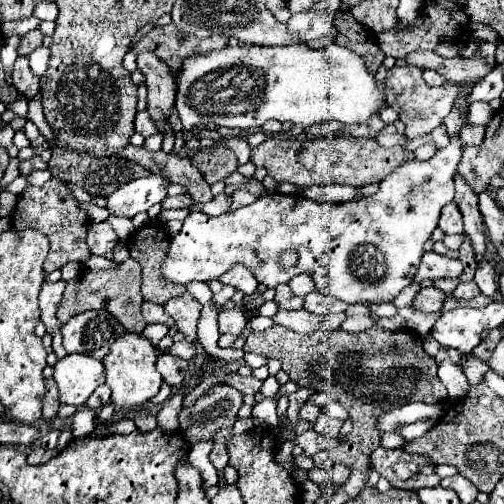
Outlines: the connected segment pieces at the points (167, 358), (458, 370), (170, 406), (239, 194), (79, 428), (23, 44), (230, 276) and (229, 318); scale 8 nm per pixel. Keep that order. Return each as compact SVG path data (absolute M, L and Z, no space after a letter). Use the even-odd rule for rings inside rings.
M161 354L157 358L157 370L169 386L177 386L185 378L187 362L183 358L177 358L177 356L171 356L171 354Z
M445 360L445 362L439 366L439 378L441 378L441 382L445 384L451 400L461 400L461 398L465 398L465 394L467 394L467 390L469 390L469 382L467 382L461 366L453 364L451 360Z
M175 394L171 398L167 398L159 412L157 412L157 426L161 426L163 432L175 432L177 430L177 414L181 408L181 394Z
M236 190L232 194L232 205L230 208L230 212L236 210L237 208L241 208L243 206L247 206L255 202L257 197L245 190Z
M79 408L79 412L73 414L73 422L71 422L73 438L85 438L93 430L95 430L95 412L89 408Z
M31 30L31 32L27 32L25 36L21 36L17 54L19 54L19 56L29 56L37 46L41 46L41 38L43 38L43 34L41 34L39 30Z
M233 266L233 270L229 270L219 280L223 284L233 286L235 290L241 290L245 296L249 296L249 294L253 294L257 290L257 280L253 278L253 274L249 270L245 270L245 266Z
M221 308L219 310L219 332L229 332L229 334L235 334L239 336L243 332L247 324L247 318L243 316L241 310L235 310L235 308Z

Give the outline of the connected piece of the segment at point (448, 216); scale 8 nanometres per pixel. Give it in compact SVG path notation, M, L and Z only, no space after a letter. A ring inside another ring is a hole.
M449 202L447 206L443 206L441 218L439 218L439 228L441 228L445 234L463 234L461 212L459 212L459 208L457 208L455 202Z

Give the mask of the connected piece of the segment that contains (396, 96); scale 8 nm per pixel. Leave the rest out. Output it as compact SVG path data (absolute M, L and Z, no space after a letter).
M399 64L393 66L391 70L387 70L387 104L399 114L399 120L405 120L405 138L413 140L413 138L421 138L423 134L435 130L437 126L443 124L445 114L451 112L455 100L457 100L457 92L459 92L459 84L455 82L445 82L445 86L439 88L431 88L425 84L423 80L423 70L417 66L409 66L409 64Z

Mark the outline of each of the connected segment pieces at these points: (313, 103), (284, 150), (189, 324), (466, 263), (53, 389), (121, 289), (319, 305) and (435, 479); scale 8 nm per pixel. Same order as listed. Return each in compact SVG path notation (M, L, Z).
M307 44L297 46L225 46L205 54L191 56L183 62L181 70L173 74L177 84L175 110L189 130L197 124L207 128L233 126L241 130L261 128L267 120L293 122L297 126L311 126L323 120L341 120L343 124L367 122L369 116L379 114L385 106L385 88L377 86L377 80L367 72L361 56L337 44L327 44L321 50L313 50Z
M277 134L269 136L263 144L253 148L251 162L257 168L265 168L271 178L277 182L291 182L303 188L327 184L365 186L371 182L381 182L387 174L395 170L401 162L413 160L411 152L405 152L403 146L383 148L373 138L315 138L315 140L293 140L279 138Z
M183 292L183 294L167 300L163 304L163 308L169 316L175 318L179 332L183 332L191 340L197 340L197 320L199 320L203 306L189 292Z
M469 236L463 238L463 246L459 248L459 254L461 254L461 256L459 256L459 262L463 264L463 274L461 274L459 280L463 280L463 282L473 280L477 262L475 262L475 250L473 250L473 246L471 246L471 242L469 242Z
M53 378L45 380L47 382L47 392L45 392L45 406L43 406L43 420L51 420L57 416L59 410L59 390Z
M127 258L125 262L121 262L113 268L107 268L107 270L83 268L77 278L67 282L65 292L63 292L63 300L61 300L59 310L57 310L57 318L61 322L69 322L73 316L77 316L85 310L107 310L125 326L127 332L139 334L147 326L147 322L141 314L141 304L143 304L141 266L133 258Z
M313 290L305 296L305 310L313 312L313 314L319 314L319 316L325 316L325 314L339 314L339 312L345 312L347 304L341 302L339 298L333 298L333 296L327 296L327 294L321 294L319 290Z
M377 448L371 454L371 468L399 490L417 492L419 488L435 488L441 482L441 478L433 472L433 464L427 458L405 454L401 448Z

